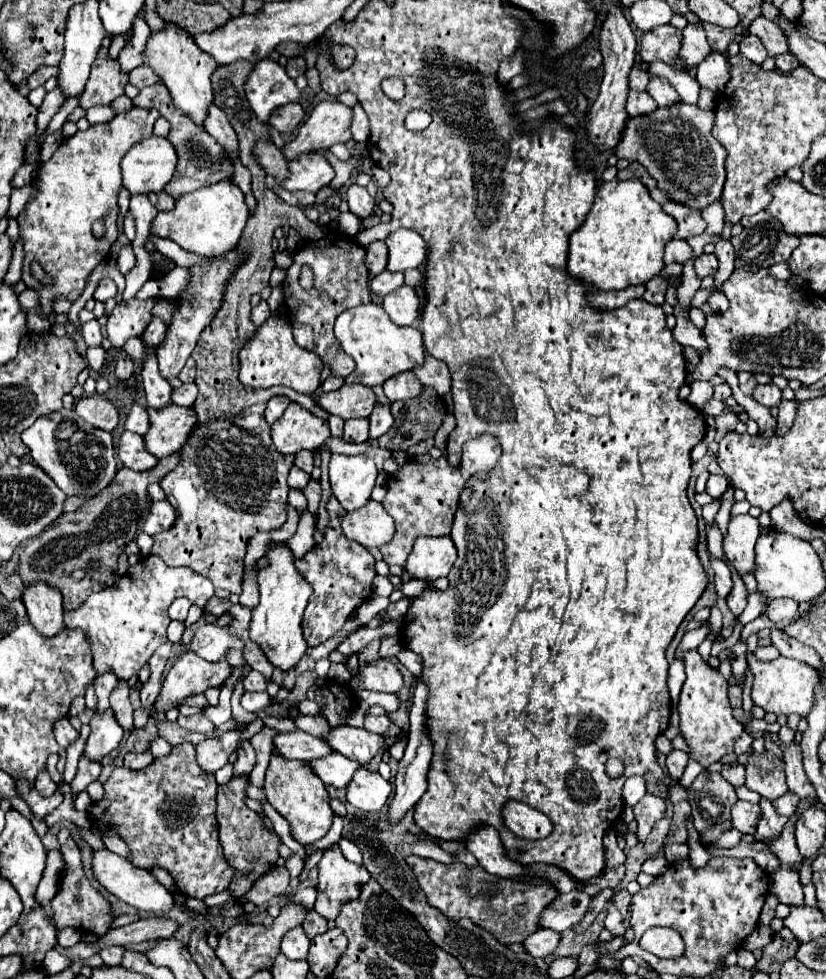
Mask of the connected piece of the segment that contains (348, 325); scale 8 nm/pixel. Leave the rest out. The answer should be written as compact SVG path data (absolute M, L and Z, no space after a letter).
M373 302L341 312L335 320L335 338L339 340L341 348L355 360L355 373L345 378L347 385L379 386L399 372L413 370L417 364L423 362L425 354L421 332L413 326L391 324L383 308Z

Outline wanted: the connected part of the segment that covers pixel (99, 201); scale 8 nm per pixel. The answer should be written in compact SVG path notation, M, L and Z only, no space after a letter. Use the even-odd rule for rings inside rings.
M131 108L129 112L117 114L107 124L91 126L85 132L77 132L73 138L63 140L47 164L39 166L33 182L35 192L27 200L17 222L25 250L21 280L27 288L39 292L39 304L47 318L53 314L53 302L57 298L75 302L87 286L91 272L109 256L111 246L117 240L117 194L121 190L121 158L133 144L153 134L153 124L157 118L157 110ZM95 220L103 220L107 228L107 234L101 240L91 234L91 224ZM33 260L37 260L45 272L53 276L53 286L37 284L31 278L29 264Z

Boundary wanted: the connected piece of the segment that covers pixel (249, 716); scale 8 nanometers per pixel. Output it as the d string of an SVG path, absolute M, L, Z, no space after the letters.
M245 663L245 670L243 676L239 678L231 697L231 709L232 709L232 717L235 722L237 722L237 728L243 728L243 726L247 726L247 724L251 724L257 716L254 713L246 712L242 706L240 705L241 696L244 694L243 689L243 680L252 669L250 665Z

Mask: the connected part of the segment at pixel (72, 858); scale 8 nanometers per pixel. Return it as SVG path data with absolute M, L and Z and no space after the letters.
M61 828L59 834L59 844L61 844L61 854L65 860L65 870L63 870L63 878L61 878L61 888L57 892L57 896L51 900L51 908L53 908L53 924L57 928L75 928L79 932L93 932L93 934L105 934L109 930L109 924L113 922L113 916L109 914L109 904L107 900L91 886L91 882L85 878L83 866L81 866L81 854L77 844L71 840L69 830Z

